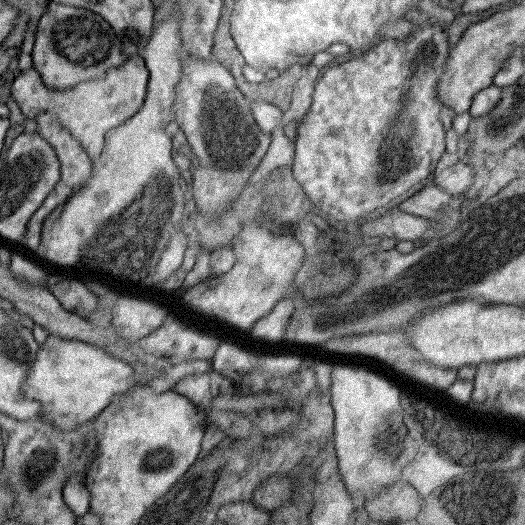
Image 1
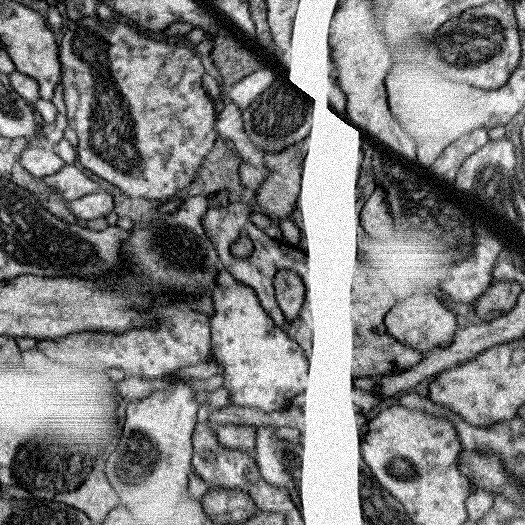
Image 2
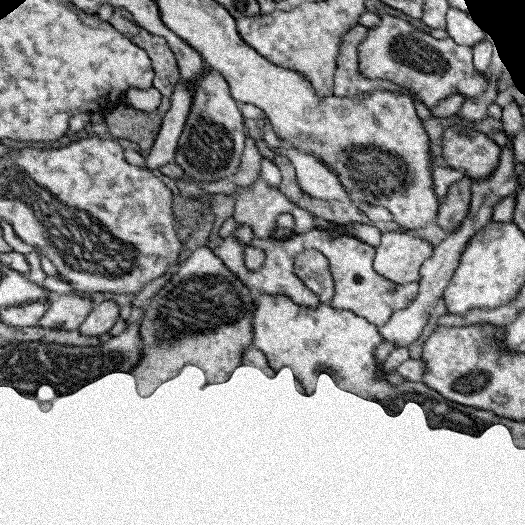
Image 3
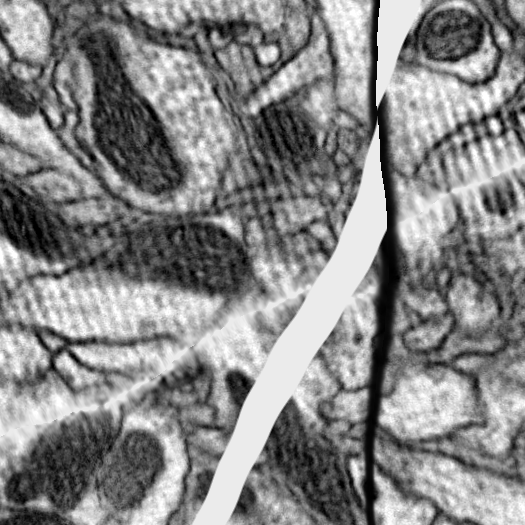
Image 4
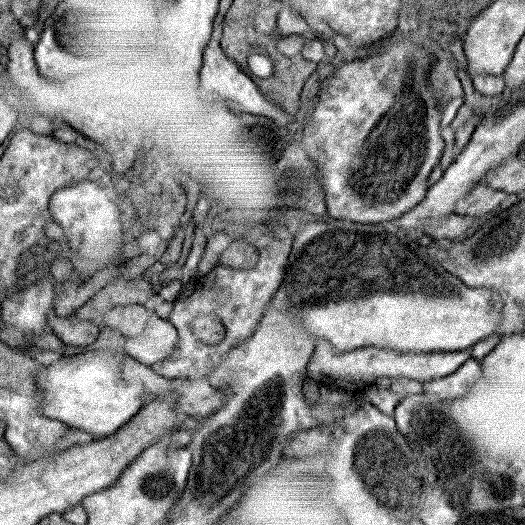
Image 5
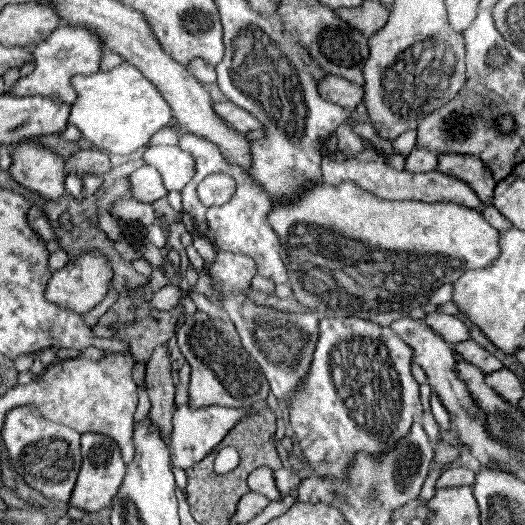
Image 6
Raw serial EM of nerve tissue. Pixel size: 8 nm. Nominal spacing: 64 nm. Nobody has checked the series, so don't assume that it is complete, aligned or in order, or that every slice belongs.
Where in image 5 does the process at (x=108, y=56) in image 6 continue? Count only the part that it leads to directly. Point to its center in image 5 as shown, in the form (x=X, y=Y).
(x=75, y=437)

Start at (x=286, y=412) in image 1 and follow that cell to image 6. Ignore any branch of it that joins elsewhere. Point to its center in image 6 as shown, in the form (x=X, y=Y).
(x=334, y=88)

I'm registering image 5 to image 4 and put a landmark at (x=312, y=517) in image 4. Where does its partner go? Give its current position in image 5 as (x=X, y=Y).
(x=227, y=508)

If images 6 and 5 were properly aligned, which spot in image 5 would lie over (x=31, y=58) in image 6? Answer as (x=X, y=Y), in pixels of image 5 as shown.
(x=2, y=428)

